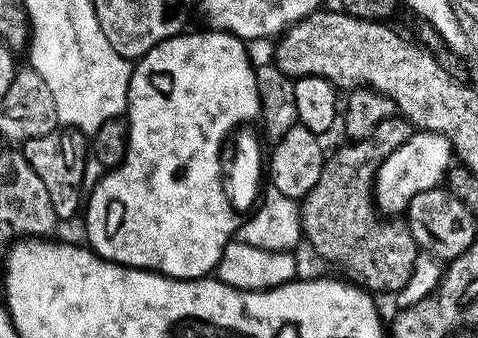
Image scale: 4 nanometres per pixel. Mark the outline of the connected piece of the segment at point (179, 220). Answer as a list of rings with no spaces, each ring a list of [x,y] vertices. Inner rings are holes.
[[[203,30],[204,32],[181,31],[175,36],[169,36],[158,46],[143,53],[140,59],[135,61],[128,87],[128,110],[126,119],[128,122],[128,149],[124,155],[124,161],[118,167],[105,171],[104,176],[94,186],[92,192],[87,193],[86,207],[83,209],[84,228],[88,231],[87,247],[91,248],[97,256],[103,260],[113,260],[116,264],[124,264],[127,268],[142,268],[145,272],[158,272],[162,276],[172,276],[176,280],[199,280],[215,273],[217,264],[222,258],[222,250],[226,250],[228,241],[236,235],[238,225],[238,211],[231,204],[226,190],[226,160],[220,157],[220,151],[224,143],[241,126],[251,125],[259,121],[260,99],[258,98],[258,86],[256,85],[256,70],[254,60],[248,57],[249,45],[239,40],[229,32],[217,32],[215,30]]]

